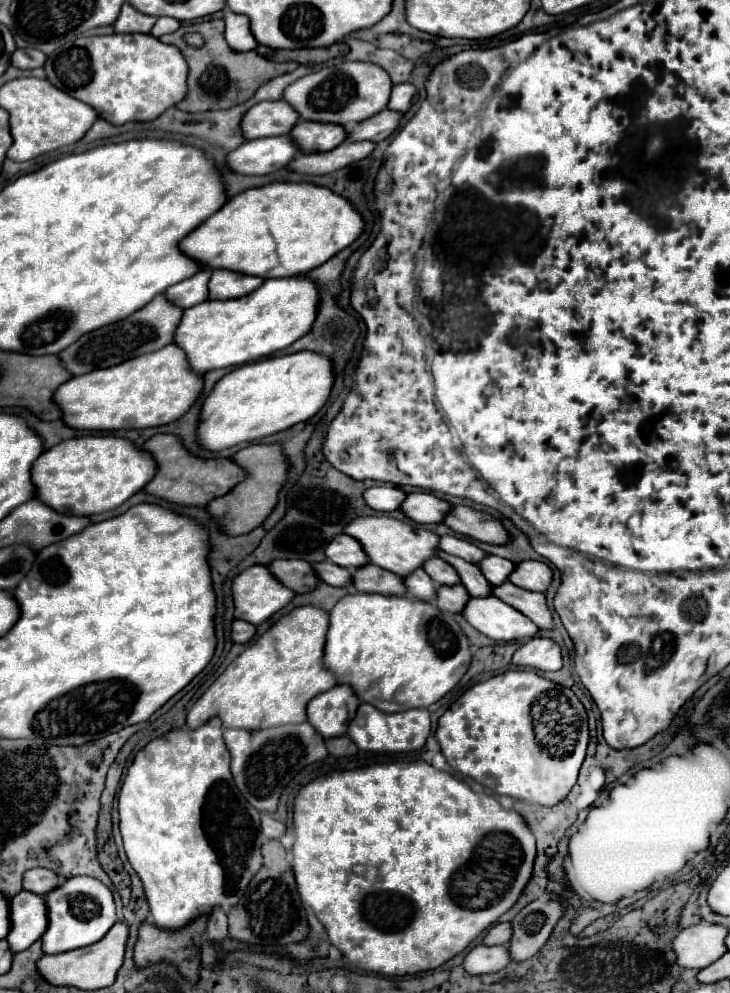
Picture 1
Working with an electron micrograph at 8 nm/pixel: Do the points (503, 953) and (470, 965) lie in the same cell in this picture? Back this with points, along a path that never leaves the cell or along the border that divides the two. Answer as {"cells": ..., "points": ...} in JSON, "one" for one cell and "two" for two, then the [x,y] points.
{"cells":"one","points":[[479,964]]}

